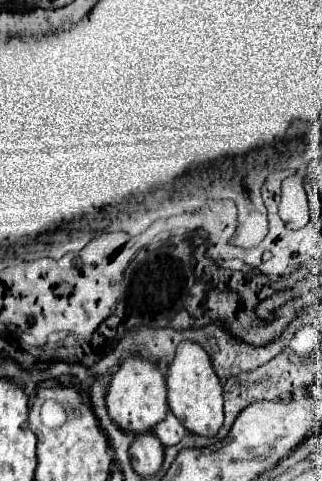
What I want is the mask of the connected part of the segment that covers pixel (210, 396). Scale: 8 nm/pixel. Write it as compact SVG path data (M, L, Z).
M180 342L180 346L176 348L176 356L168 366L166 382L170 412L184 424L184 428L200 436L214 436L224 420L222 384L212 368L210 356L206 356L206 350L198 346L198 342Z

